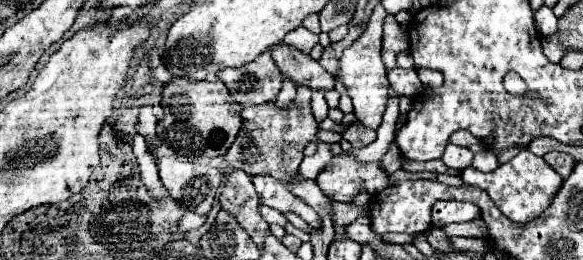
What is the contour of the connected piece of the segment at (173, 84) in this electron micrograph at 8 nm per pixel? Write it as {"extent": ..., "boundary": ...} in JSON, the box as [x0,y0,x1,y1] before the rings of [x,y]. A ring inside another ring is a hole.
{"extent":[158,77,244,159],"boundary":[[[180,77],[170,81],[162,91],[162,107],[164,119],[158,123],[158,137],[164,145],[178,151],[180,155],[194,159],[194,157],[216,157],[224,155],[232,141],[236,139],[238,131],[242,129],[240,111],[244,109],[238,105],[226,85],[222,81],[192,81],[188,77]]]}

